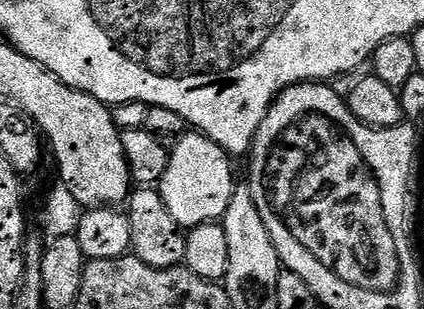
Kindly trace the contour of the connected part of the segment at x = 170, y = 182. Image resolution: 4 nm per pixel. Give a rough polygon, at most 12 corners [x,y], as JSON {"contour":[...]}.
{"contour":[[203,132],[173,141],[156,187],[183,230],[221,221],[236,187]]}

